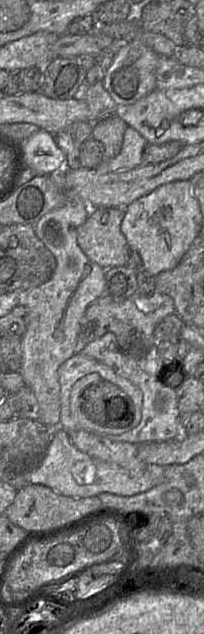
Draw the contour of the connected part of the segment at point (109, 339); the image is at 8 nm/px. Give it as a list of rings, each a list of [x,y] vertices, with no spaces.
[[[108,332],[102,337],[88,343],[81,352],[75,353],[66,360],[58,369],[61,386],[60,391],[60,425],[67,432],[80,430],[78,422],[72,418],[70,409],[70,394],[73,385],[80,378],[97,372],[103,380],[115,383],[115,381],[131,381],[137,385],[143,393],[142,415],[139,424],[132,430],[119,435],[113,435],[112,440],[143,444],[147,442],[171,441],[179,438],[180,411],[177,405],[177,372],[171,377],[166,377],[163,372],[164,360],[158,353],[157,345],[153,346],[144,358],[134,358],[125,353],[118,344],[115,334]]]

